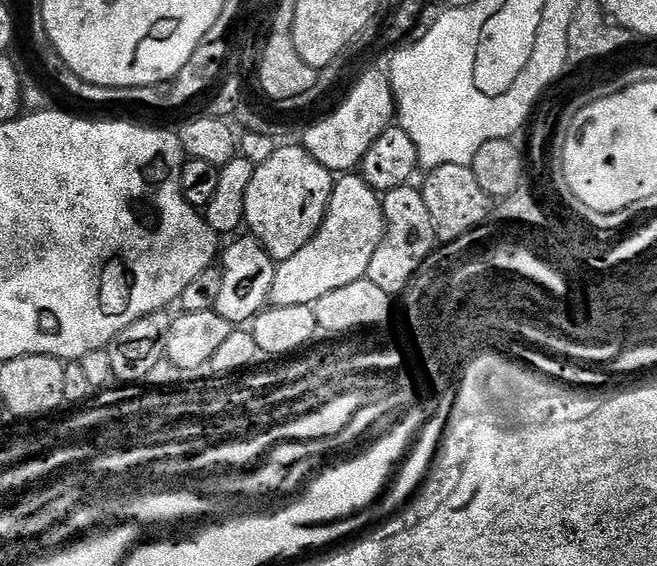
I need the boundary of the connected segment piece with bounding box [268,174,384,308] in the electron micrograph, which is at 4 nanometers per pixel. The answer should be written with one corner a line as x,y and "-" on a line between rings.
344,174
333,183
332,197
328,203
328,212
324,215
324,221
320,224
320,228
314,234
314,238
310,242
306,242
306,246
302,246
302,250
298,250
298,254
294,254
294,258
286,258
279,261
274,274
274,286
268,295
271,307
281,308
282,306
315,306
318,298
323,298
325,294
330,294
330,290
338,290
342,286
350,286
350,282
358,282
365,279
368,275
368,267
370,266
370,258
374,258
374,250
378,250
378,242
384,233
384,205
381,197
375,190
364,181
363,176
359,174

